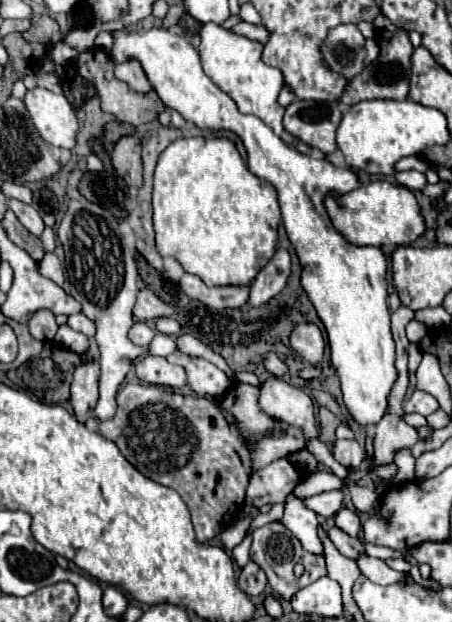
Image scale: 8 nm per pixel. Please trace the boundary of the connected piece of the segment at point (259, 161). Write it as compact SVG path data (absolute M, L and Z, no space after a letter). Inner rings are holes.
M151 28L149 32L115 32L115 42L113 42L113 62L123 62L129 58L137 58L151 82L151 86L155 88L155 92L159 94L159 98L163 100L163 104L171 110L177 110L187 122L193 122L195 126L199 126L205 132L233 132L241 138L245 150L247 150L247 162L249 162L249 170L259 176L269 180L279 194L279 204L281 204L281 214L283 214L283 226L287 230L287 236L297 252L297 258L301 262L301 286L307 292L309 300L313 302L325 330L327 330L327 338L329 338L329 346L331 346L331 362L337 368L339 380L341 380L341 390L343 390L343 402L349 408L351 416L361 424L361 426L375 426L385 408L387 408L387 394L397 378L397 370L393 366L395 362L395 344L393 344L393 336L389 330L389 306L387 306L387 258L383 254L383 250L379 246L355 246L351 242L345 240L345 236L339 234L339 230L331 224L331 218L327 214L325 208L325 196L333 196L333 198L341 198L347 192L355 190L361 186L361 180L357 178L357 174L351 168L339 168L335 164L331 164L329 160L315 160L309 158L305 154L301 154L299 150L287 146L279 136L275 136L271 132L271 128L267 128L267 124L263 124L263 120L259 120L257 116L247 116L241 114L235 106L235 102L221 92L211 80L209 76L203 72L201 66L201 58L199 52L187 42L185 36L175 34L173 30L167 28Z

